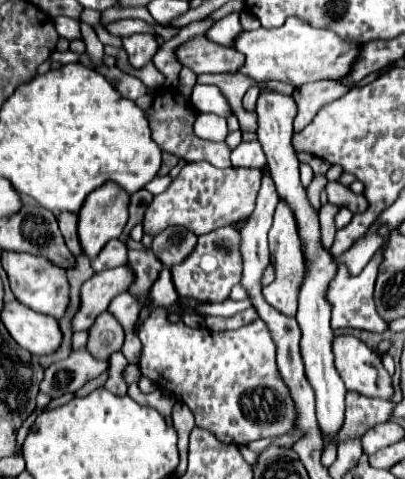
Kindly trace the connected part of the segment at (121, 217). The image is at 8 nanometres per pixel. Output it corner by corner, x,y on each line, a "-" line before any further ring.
103,186
101,190
89,194
89,198
85,198
85,204
79,212
79,242
81,242
81,250
87,258
95,258
101,248
113,240
119,238
119,234
123,232
125,224
127,224
127,216
129,216
129,196
125,194
125,190
117,190
117,186

